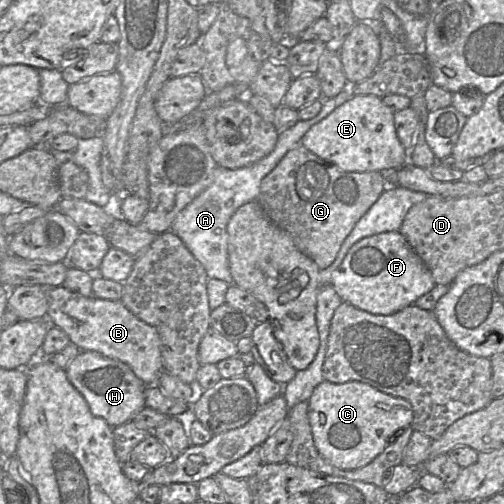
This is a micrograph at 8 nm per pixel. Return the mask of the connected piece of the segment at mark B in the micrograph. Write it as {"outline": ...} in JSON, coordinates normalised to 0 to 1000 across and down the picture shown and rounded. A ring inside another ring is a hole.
{"outline":[[[125,567],[91,571],[91,585],[95,597],[93,637],[99,645],[125,655],[137,667],[141,681],[149,683],[161,696],[194,698],[252,722],[290,766],[313,764],[313,752],[325,738],[325,730],[317,669],[304,647],[266,627],[238,595],[208,595],[188,587],[167,589]]]}

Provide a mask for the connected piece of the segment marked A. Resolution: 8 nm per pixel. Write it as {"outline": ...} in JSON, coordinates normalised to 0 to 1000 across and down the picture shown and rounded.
{"outline":[[[687,165],[685,175],[669,187],[665,192],[639,198],[639,212],[633,224],[613,238],[591,238],[581,250],[562,256],[552,264],[552,276],[544,296],[524,313],[514,319],[474,335],[450,335],[438,329],[431,329],[421,363],[401,379],[379,403],[375,403],[361,419],[353,423],[339,454],[365,482],[371,494],[379,500],[389,516],[393,516],[405,530],[411,550],[415,554],[425,552],[440,556],[456,565],[464,563],[452,520],[452,476],[450,476],[450,444],[466,423],[466,419],[480,407],[508,399],[516,367],[524,351],[528,351],[565,310],[565,306],[583,290],[595,286],[601,268],[623,246],[645,234],[665,214],[692,198],[698,190],[698,169],[708,165]]]}

